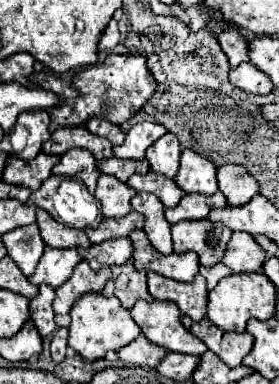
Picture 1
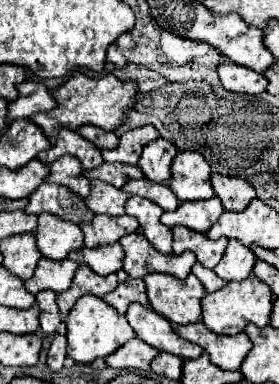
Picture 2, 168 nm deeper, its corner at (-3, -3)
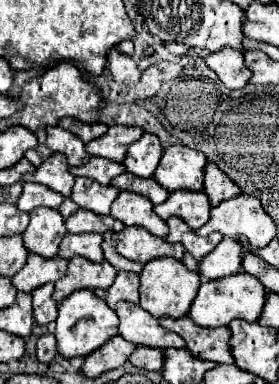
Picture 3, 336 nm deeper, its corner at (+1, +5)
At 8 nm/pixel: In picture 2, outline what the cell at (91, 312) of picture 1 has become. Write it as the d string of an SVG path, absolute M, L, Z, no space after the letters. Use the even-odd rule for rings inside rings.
M92 294L82 296L74 304L72 312L66 318L66 328L68 328L68 332L66 332L68 356L80 364L90 364L96 358L106 358L114 350L118 350L124 342L134 338L134 332L132 332L128 320L122 314L118 314L116 310L112 310L112 306L108 306L102 298L92 296Z

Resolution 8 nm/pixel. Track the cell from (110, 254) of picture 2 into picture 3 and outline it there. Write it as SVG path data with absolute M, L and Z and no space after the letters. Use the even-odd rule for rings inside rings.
M66 234L62 244L60 244L60 258L70 258L70 256L82 256L88 258L90 262L100 264L104 260L104 250L102 250L102 234Z

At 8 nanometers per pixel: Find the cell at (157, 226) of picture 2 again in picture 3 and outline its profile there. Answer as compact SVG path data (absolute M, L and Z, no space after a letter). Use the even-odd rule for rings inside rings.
M120 192L112 204L110 214L122 220L126 226L142 226L150 234L160 238L168 236L168 224L160 216L156 216L154 204L146 196L138 196L136 192Z

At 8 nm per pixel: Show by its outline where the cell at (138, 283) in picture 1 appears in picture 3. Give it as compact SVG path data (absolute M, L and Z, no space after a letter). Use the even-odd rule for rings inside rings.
M118 272L114 284L108 290L96 290L96 296L106 300L106 304L110 308L116 308L118 300L138 302L138 288L140 288L138 274L134 274L134 272Z

